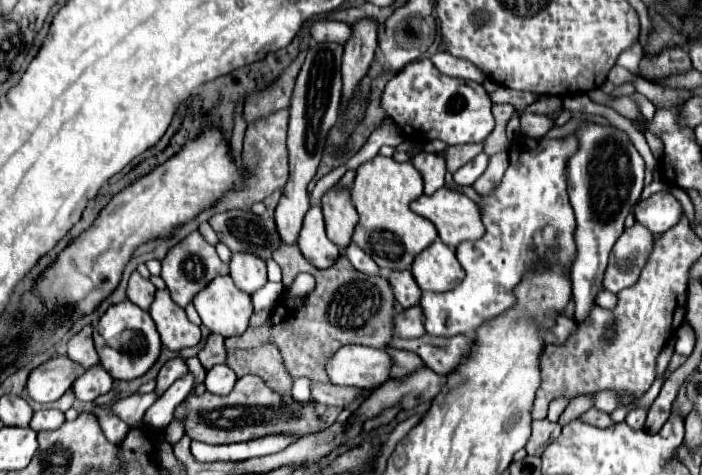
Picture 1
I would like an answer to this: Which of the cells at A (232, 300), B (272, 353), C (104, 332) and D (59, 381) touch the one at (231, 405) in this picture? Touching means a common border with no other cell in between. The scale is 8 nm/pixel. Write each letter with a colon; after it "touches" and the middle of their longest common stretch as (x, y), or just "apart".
A: apart
B: touches (265, 384)
C: apart
D: apart

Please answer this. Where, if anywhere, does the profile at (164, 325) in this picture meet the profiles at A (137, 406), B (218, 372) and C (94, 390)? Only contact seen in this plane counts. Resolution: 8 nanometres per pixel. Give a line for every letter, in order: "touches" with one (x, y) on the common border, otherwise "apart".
A: apart
B: apart
C: apart

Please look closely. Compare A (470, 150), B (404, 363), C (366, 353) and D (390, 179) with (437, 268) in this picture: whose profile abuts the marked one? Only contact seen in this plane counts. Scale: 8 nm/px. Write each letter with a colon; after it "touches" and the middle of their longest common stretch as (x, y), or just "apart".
A: apart
B: apart
C: apart
D: touches (421, 253)

